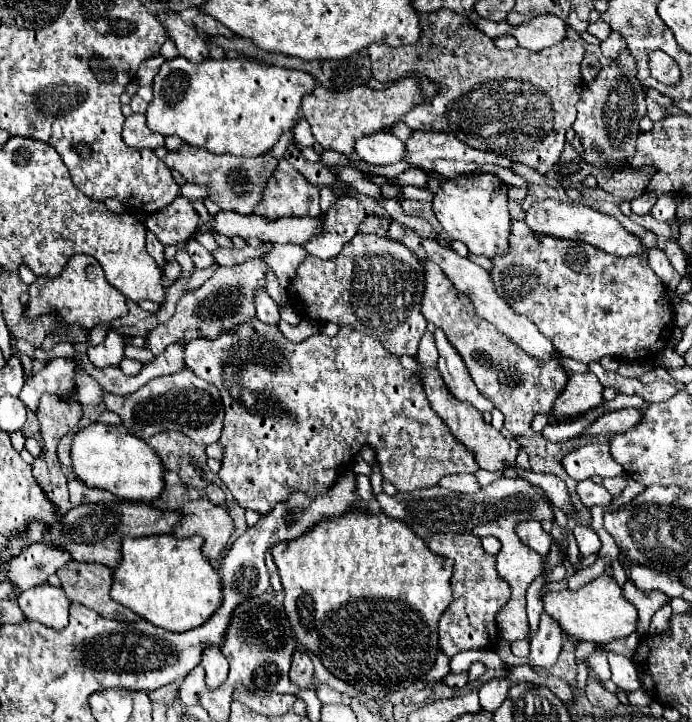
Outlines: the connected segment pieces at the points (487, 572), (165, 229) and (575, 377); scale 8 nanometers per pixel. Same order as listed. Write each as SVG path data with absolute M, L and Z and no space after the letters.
M434 534L428 540L430 552L452 558L452 604L446 608L438 622L440 632L440 648L446 656L456 656L456 652L478 650L478 648L494 648L498 640L496 614L510 600L510 586L496 572L496 558L484 552L480 538L474 534Z
M174 198L170 206L162 208L162 212L154 212L154 216L146 218L146 228L156 234L156 238L168 244L186 242L198 228L198 214L188 198Z
M572 374L562 390L562 396L558 396L558 402L554 402L554 416L550 418L562 420L584 414L600 404L602 390L604 388L594 374Z

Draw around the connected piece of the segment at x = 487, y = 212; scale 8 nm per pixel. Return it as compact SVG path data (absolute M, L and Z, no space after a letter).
M466 172L456 178L440 182L440 188L434 192L432 210L446 230L448 238L460 240L468 246L472 254L482 254L492 258L508 250L510 236L510 214L508 214L508 186L496 174L478 174Z

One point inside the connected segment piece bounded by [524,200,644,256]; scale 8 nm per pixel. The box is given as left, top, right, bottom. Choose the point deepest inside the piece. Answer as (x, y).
(573, 221)

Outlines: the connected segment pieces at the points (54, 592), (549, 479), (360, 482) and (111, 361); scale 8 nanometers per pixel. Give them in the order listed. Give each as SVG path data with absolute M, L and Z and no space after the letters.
M42 584L30 590L24 590L18 596L20 610L26 620L38 620L48 628L62 630L68 624L68 606L70 600L62 592L62 588L54 588L50 584Z
M516 468L516 470L518 470L518 476L524 478L526 482L536 484L536 486L542 486L542 488L548 492L550 500L552 500L558 508L562 508L564 512L572 512L572 504L570 504L568 490L566 490L564 482L562 482L558 476L554 476L554 474L536 474L536 472L532 472L532 470L526 472L526 470L520 470L520 468Z
M358 476L356 478L356 492L358 496L368 502L368 504L374 504L374 496L372 496L372 486L370 486L370 478L368 476Z
M110 330L106 334L104 344L88 348L88 360L96 368L106 368L106 366L118 366L120 360L124 358L124 348L126 348L126 336L116 334Z

